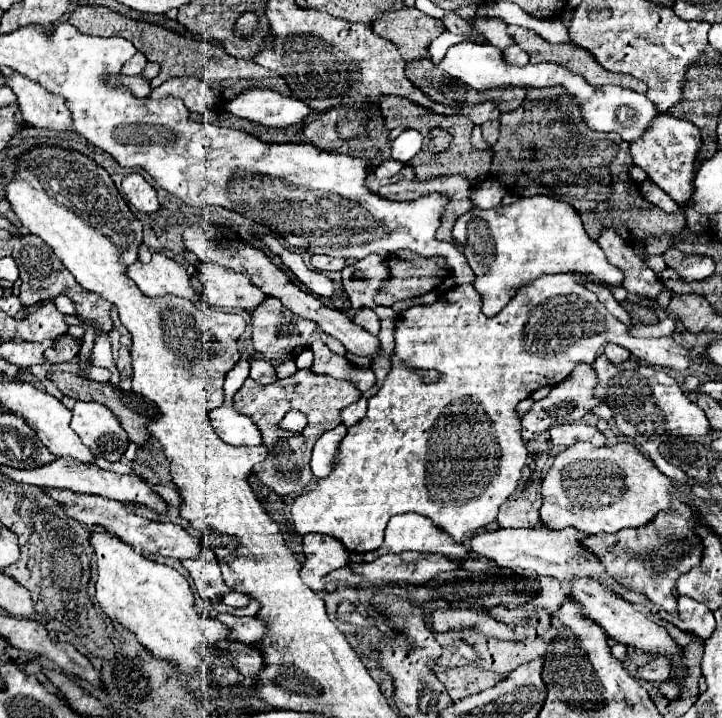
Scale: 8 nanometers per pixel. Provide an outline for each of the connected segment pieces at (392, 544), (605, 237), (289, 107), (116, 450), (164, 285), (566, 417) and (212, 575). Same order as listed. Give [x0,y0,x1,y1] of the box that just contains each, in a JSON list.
[[364,513,466,561],[598,229,666,299],[224,89,312,129],[70,401,128,463],[128,253,204,303],[520,365,600,441],[182,547,230,601]]

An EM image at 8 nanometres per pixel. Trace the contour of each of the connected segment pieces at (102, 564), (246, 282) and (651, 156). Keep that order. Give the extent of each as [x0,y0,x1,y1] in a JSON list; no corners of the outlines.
[[90,527,226,675],[200,263,266,311],[630,115,702,205]]

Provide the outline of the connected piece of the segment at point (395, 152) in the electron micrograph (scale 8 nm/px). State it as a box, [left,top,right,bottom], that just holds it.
[392,129,422,163]

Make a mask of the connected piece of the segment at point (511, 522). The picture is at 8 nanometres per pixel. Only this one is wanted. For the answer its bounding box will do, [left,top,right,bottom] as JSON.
[498,499,540,527]

